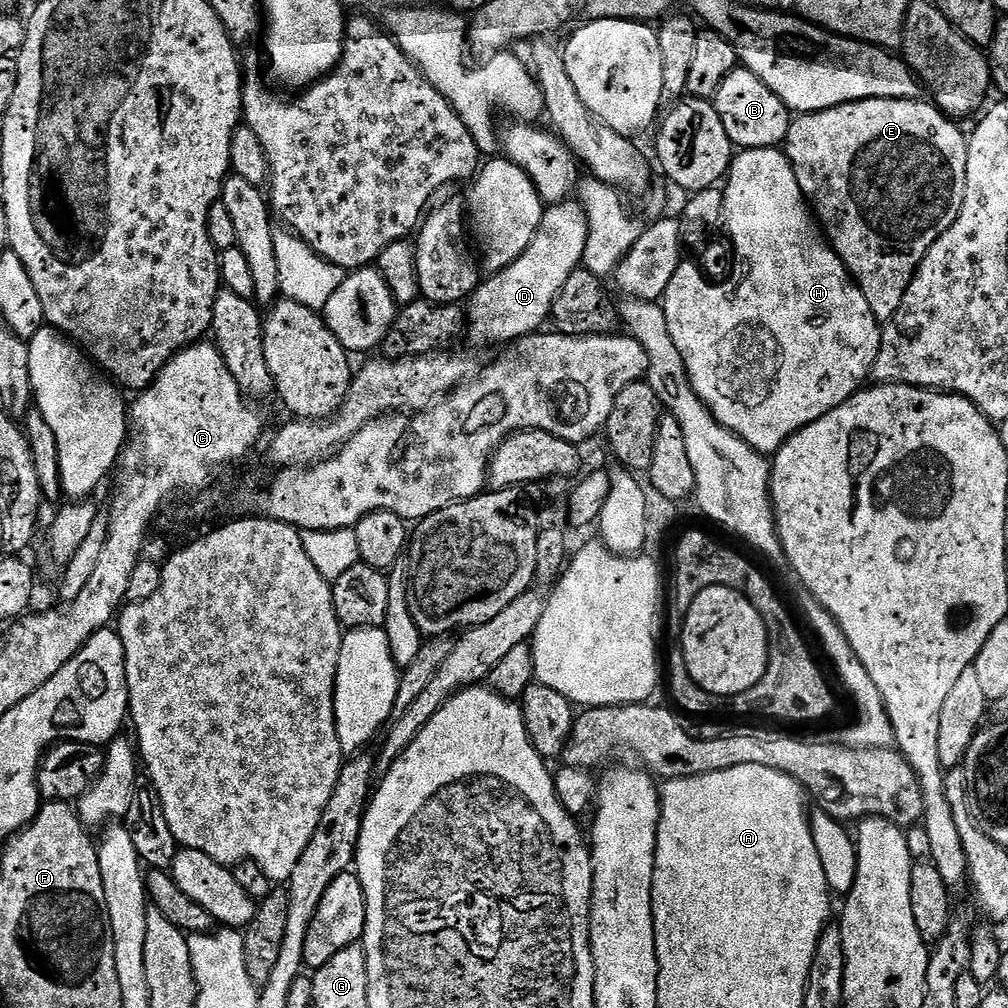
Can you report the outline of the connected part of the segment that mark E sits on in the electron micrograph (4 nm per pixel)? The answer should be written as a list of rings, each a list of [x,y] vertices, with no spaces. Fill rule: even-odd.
[[[923,99],[914,100],[859,100],[842,106],[827,108],[821,112],[805,112],[797,115],[792,121],[786,141],[786,155],[792,163],[794,174],[798,178],[798,186],[802,190],[804,199],[808,201],[823,233],[828,238],[832,249],[842,258],[848,268],[848,273],[866,294],[866,302],[870,302],[870,310],[874,318],[887,322],[894,318],[898,306],[902,306],[902,298],[915,278],[920,264],[926,258],[930,246],[950,230],[950,226],[958,218],[962,210],[962,202],[966,194],[966,158],[968,157],[968,136],[960,133],[960,128],[955,119],[949,118],[931,102]]]

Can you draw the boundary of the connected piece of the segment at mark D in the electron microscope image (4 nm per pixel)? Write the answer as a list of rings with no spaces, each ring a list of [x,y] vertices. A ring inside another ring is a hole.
[[[579,203],[551,205],[525,252],[512,265],[489,275],[472,293],[466,304],[467,339],[492,344],[495,340],[515,342],[539,333],[549,323],[554,298],[566,286],[566,278],[581,267],[587,233],[588,215]]]

